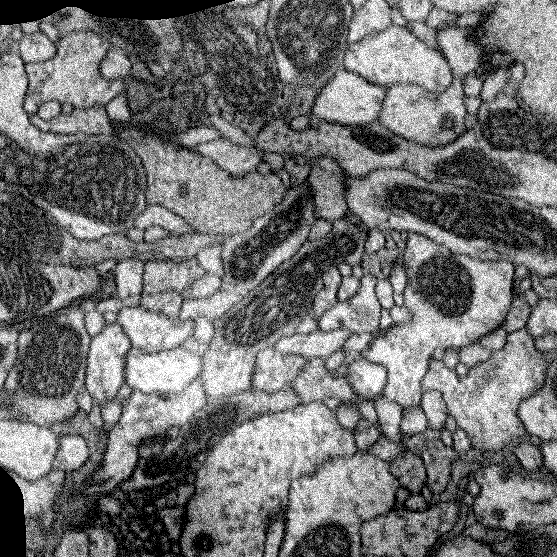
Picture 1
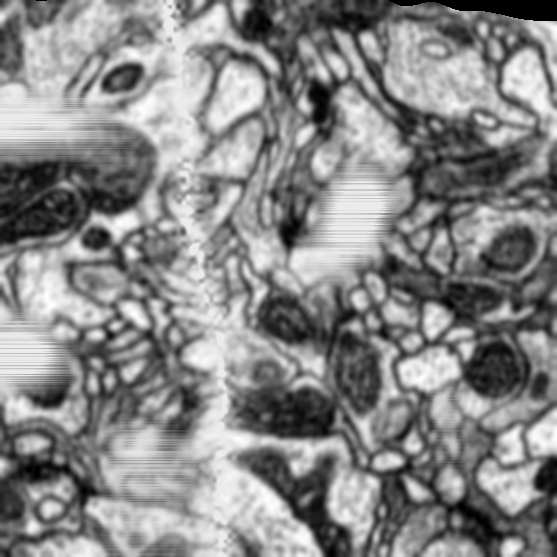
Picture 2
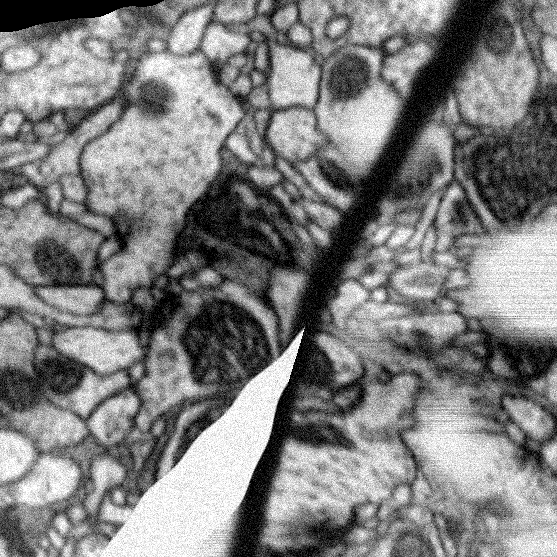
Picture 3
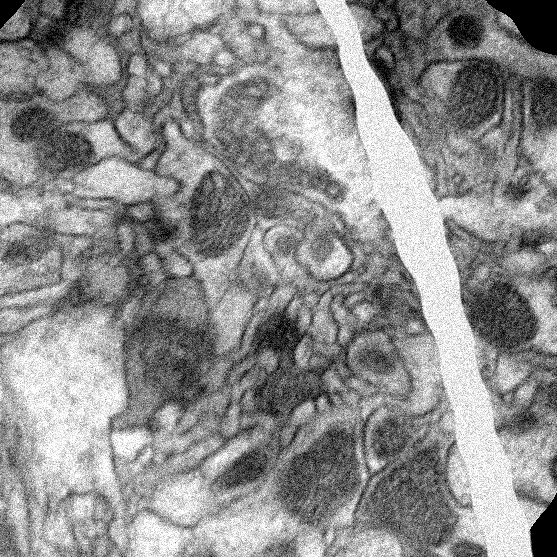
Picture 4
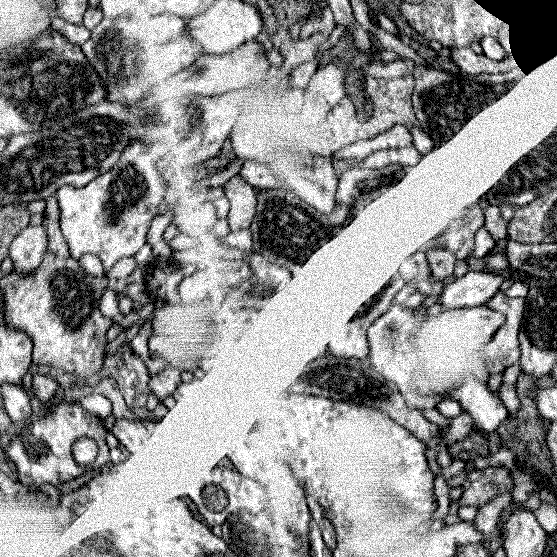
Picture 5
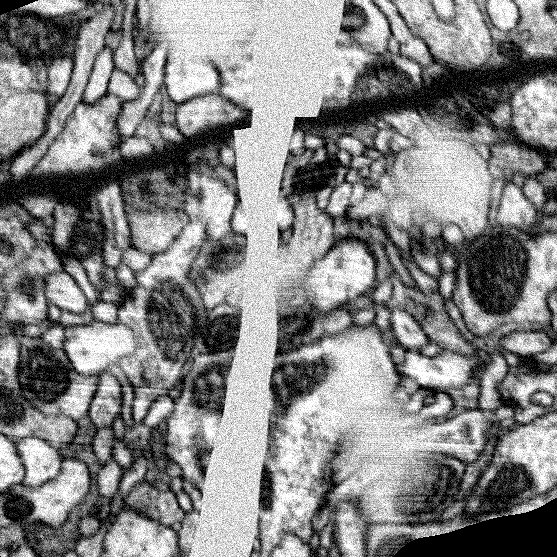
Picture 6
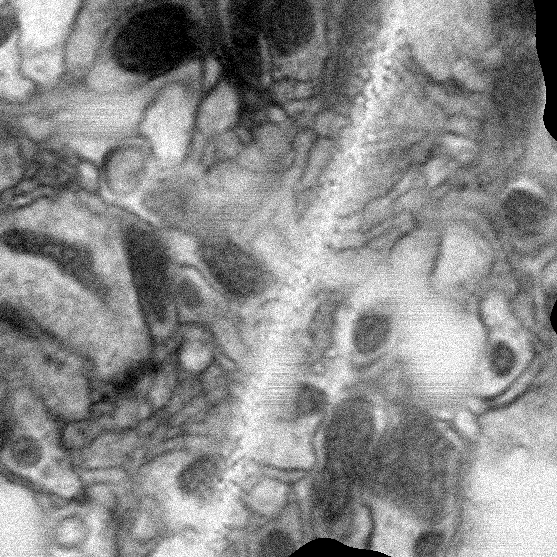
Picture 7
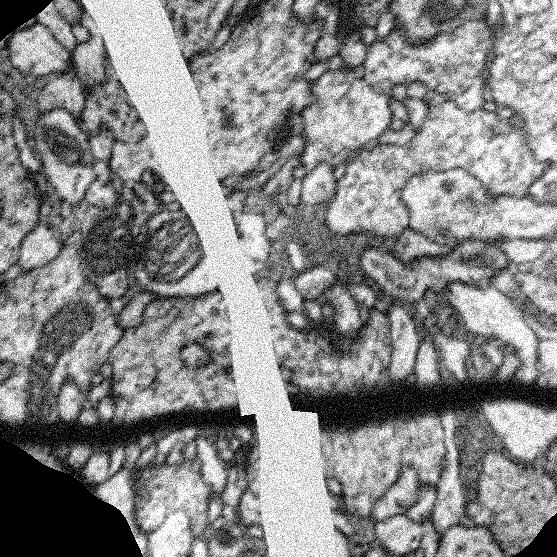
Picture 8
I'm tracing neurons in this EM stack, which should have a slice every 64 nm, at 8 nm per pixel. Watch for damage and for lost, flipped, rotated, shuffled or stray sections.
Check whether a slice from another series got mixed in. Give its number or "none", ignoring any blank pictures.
8

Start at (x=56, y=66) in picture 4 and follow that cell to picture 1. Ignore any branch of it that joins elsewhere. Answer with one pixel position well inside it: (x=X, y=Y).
(x=74, y=454)

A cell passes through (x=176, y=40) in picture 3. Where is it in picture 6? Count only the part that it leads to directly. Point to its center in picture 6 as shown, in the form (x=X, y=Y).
(x=61, y=73)

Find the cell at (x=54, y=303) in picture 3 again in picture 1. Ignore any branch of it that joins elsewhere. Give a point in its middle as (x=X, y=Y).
(x=149, y=332)

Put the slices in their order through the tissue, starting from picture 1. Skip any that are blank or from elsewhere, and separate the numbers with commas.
1, 5, 7, 2, 6, 4, 3

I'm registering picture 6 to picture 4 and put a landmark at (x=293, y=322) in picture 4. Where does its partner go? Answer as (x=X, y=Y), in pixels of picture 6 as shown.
(x=331, y=185)

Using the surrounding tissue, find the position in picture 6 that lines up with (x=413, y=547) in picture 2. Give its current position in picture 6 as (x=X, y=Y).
(x=158, y=515)

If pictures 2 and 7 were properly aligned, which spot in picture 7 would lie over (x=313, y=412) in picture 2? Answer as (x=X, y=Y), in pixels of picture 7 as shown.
(x=150, y=252)

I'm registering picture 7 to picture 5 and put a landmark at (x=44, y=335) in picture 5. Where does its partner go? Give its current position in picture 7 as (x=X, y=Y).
(x=186, y=512)

